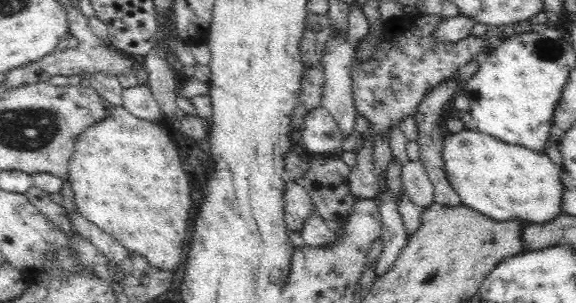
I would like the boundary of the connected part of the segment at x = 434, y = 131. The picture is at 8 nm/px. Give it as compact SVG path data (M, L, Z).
M459 74L452 75L450 79L438 83L434 89L430 90L422 103L420 103L415 116L416 128L418 128L416 142L420 151L419 161L422 162L430 181L433 183L434 201L440 205L461 205L458 194L450 186L446 173L444 173L444 162L442 162L442 154L440 154L444 136L439 126L441 121L447 117L446 108L448 108L448 104L461 93L458 77Z

